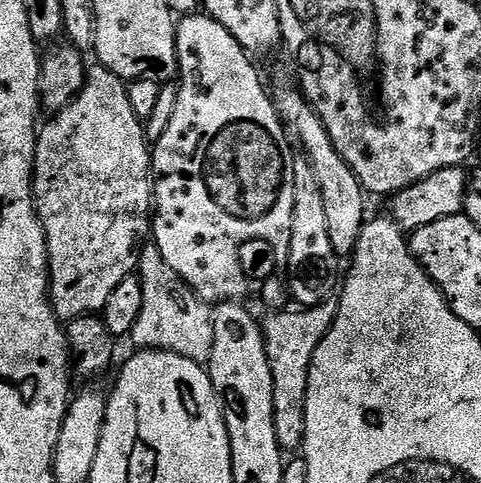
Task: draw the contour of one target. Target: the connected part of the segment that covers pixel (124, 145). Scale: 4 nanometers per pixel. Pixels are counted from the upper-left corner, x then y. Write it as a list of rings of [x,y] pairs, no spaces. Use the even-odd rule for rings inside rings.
[[[95,63],[86,69],[86,81],[77,96],[71,100],[67,108],[57,113],[46,125],[41,125],[36,142],[34,155],[34,208],[38,212],[40,222],[44,226],[46,235],[46,249],[48,250],[48,268],[50,269],[50,304],[54,307],[59,321],[69,322],[101,313],[102,307],[108,302],[112,290],[124,282],[124,278],[137,269],[142,235],[147,235],[152,224],[152,148],[146,138],[146,129],[143,121],[136,118],[136,110],[132,110],[132,102],[128,102],[128,84],[112,70],[102,64]]]

